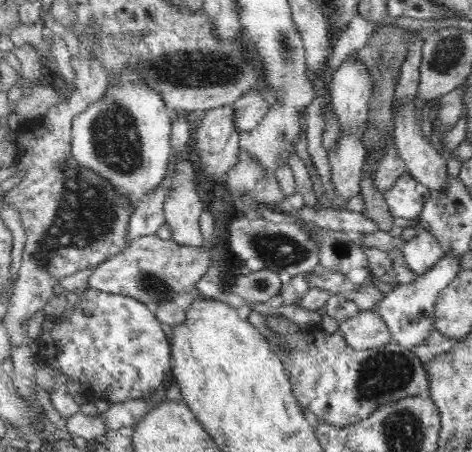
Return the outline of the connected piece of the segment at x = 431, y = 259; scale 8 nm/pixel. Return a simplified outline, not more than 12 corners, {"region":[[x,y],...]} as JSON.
{"region":[[427,229],[401,249],[407,268],[418,276],[444,255]]}

